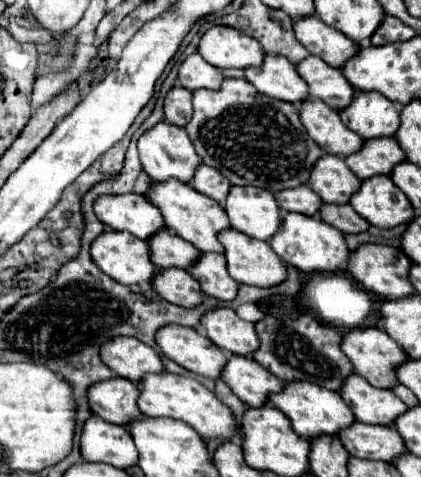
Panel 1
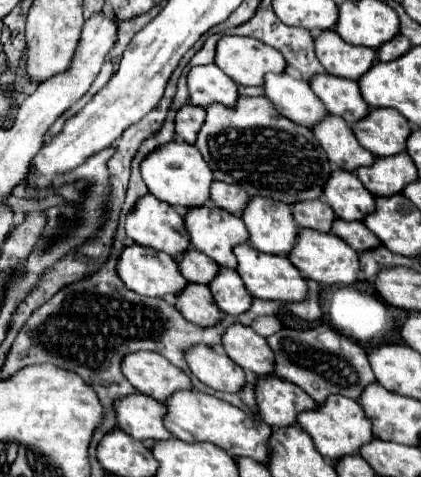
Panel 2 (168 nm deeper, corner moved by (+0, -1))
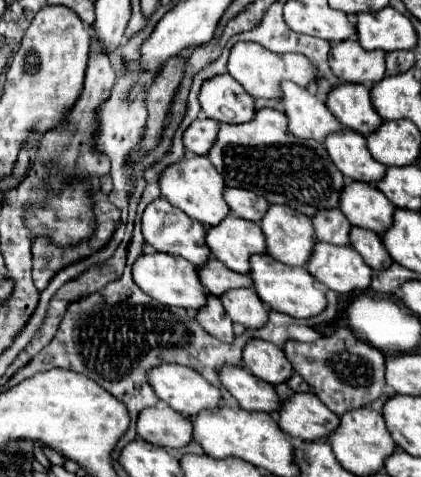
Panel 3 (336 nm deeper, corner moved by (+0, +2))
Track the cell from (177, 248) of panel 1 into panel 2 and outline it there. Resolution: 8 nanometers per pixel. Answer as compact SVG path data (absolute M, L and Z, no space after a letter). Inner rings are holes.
M188 250L178 266L186 280L192 284L210 284L210 280L214 280L218 274L218 264L212 264L212 260L198 250Z

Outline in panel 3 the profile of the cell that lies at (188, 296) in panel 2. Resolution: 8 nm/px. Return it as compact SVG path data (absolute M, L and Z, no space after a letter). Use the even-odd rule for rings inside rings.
M208 293L206 295L206 305L196 311L196 321L206 329L210 335L224 343L232 343L234 331L232 331L232 321L226 317L226 311L222 309L222 303L216 295Z

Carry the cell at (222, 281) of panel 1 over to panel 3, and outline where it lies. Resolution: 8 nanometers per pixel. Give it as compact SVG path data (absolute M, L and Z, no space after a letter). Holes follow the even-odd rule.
M230 289L220 295L222 305L232 321L242 323L244 327L262 327L268 321L268 309L262 305L262 299L254 289Z

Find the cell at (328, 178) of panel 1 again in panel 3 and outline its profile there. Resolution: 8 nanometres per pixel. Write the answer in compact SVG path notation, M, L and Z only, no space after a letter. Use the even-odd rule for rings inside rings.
M348 181L340 193L340 211L352 225L382 233L392 223L394 205L372 185Z

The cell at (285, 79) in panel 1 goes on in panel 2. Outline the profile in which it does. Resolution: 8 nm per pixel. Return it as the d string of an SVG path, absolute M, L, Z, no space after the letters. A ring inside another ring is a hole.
M288 72L266 74L264 92L276 110L288 120L294 120L294 124L314 128L328 114L310 84L292 78Z

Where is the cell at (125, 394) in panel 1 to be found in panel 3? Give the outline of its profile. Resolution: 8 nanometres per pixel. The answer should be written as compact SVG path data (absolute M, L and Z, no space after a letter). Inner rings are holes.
M168 405L146 407L136 419L136 433L158 447L182 447L192 441L192 421Z

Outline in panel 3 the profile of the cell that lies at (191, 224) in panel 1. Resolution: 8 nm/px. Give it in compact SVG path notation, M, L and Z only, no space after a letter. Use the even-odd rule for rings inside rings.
M232 213L218 225L206 227L206 245L218 261L236 273L248 273L248 257L266 251L260 225Z

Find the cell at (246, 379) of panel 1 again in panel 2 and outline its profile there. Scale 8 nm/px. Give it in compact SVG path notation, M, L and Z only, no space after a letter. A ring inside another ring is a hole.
M278 376L258 380L256 398L260 416L270 428L286 428L296 424L298 412L316 408L316 402L302 388Z

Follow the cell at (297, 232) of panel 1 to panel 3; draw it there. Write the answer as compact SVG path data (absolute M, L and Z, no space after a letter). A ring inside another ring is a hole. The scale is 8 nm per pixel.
M316 241L306 269L316 281L336 293L366 291L370 287L372 269L350 245L330 245L326 241Z

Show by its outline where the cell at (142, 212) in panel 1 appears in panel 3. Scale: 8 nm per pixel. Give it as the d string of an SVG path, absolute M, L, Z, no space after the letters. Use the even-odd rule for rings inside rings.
M164 197L152 201L144 209L144 215L142 215L142 235L144 235L144 241L150 243L156 251L170 253L170 255L180 255L180 257L188 259L190 263L194 263L196 267L206 263L206 259L210 257L210 249L206 247L206 241L204 241L206 233L204 233L202 223L194 221L184 211L172 207Z

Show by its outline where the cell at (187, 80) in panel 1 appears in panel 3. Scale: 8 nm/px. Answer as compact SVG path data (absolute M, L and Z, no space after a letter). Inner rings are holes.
M230 73L206 79L200 87L198 101L202 113L220 123L242 123L254 117L254 99Z

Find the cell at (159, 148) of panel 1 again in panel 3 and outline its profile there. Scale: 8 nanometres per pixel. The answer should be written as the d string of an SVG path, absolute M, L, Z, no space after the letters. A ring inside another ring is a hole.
M186 155L184 159L168 165L160 179L158 179L158 187L162 191L162 197L166 197L174 207L182 209L184 213L188 213L192 219L198 219L200 223L206 225L214 225L218 221L222 221L222 217L226 217L230 213L224 197L222 197L222 189L224 189L224 181L220 177L220 173L214 169L214 165L210 165L208 157L198 157L198 155Z

